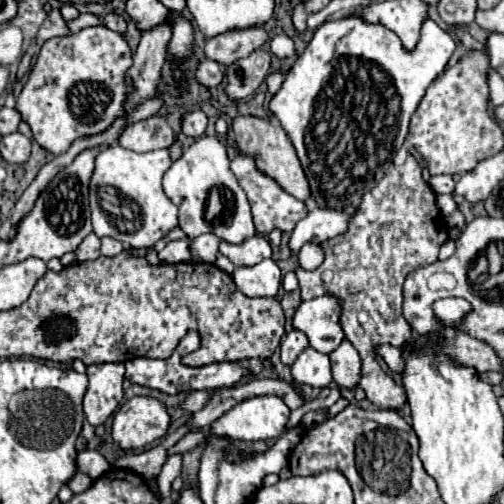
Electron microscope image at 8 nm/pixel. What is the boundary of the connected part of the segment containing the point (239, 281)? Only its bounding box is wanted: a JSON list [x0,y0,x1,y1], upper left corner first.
[232,258,282,296]

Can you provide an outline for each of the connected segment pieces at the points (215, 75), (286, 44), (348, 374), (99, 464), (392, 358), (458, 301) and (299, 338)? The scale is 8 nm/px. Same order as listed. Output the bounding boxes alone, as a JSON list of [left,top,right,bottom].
[[196,60,224,88],[270,34,294,58],[330,340,360,388],[78,450,110,480],[378,344,402,374],[434,298,470,328],[280,330,310,366]]

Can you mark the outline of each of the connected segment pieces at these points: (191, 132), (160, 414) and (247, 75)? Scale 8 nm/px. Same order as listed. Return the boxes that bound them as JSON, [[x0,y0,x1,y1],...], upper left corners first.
[[182,110,208,138],[112,396,170,450],[226,50,270,100]]

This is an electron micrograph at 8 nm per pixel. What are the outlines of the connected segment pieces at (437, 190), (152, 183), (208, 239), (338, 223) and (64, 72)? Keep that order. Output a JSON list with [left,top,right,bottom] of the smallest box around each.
[[428,175,456,195],[90,144,178,248],[192,234,220,262],[288,200,348,254],[16,26,132,154]]

